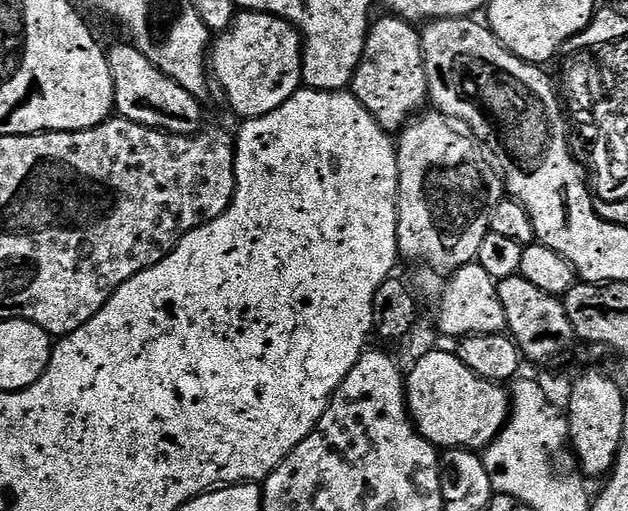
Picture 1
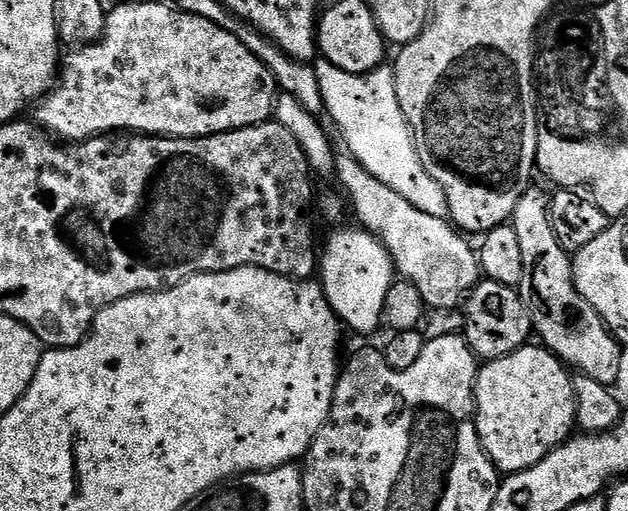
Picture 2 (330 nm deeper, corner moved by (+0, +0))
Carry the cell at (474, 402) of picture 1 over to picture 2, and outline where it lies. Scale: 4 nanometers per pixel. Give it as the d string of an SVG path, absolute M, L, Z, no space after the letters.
M525 346L497 360L487 361L476 374L476 411L474 413L476 433L478 434L480 444L484 448L485 454L490 457L493 466L495 466L497 472L501 474L521 472L530 466L534 466L538 462L542 462L542 458L546 458L546 454L553 452L558 445L564 443L565 440L573 435L574 425L576 424L576 395L572 390L572 376L570 372L567 372L569 369L555 351L549 351L548 348L544 346L537 346L538 348L532 347L533 346Z

